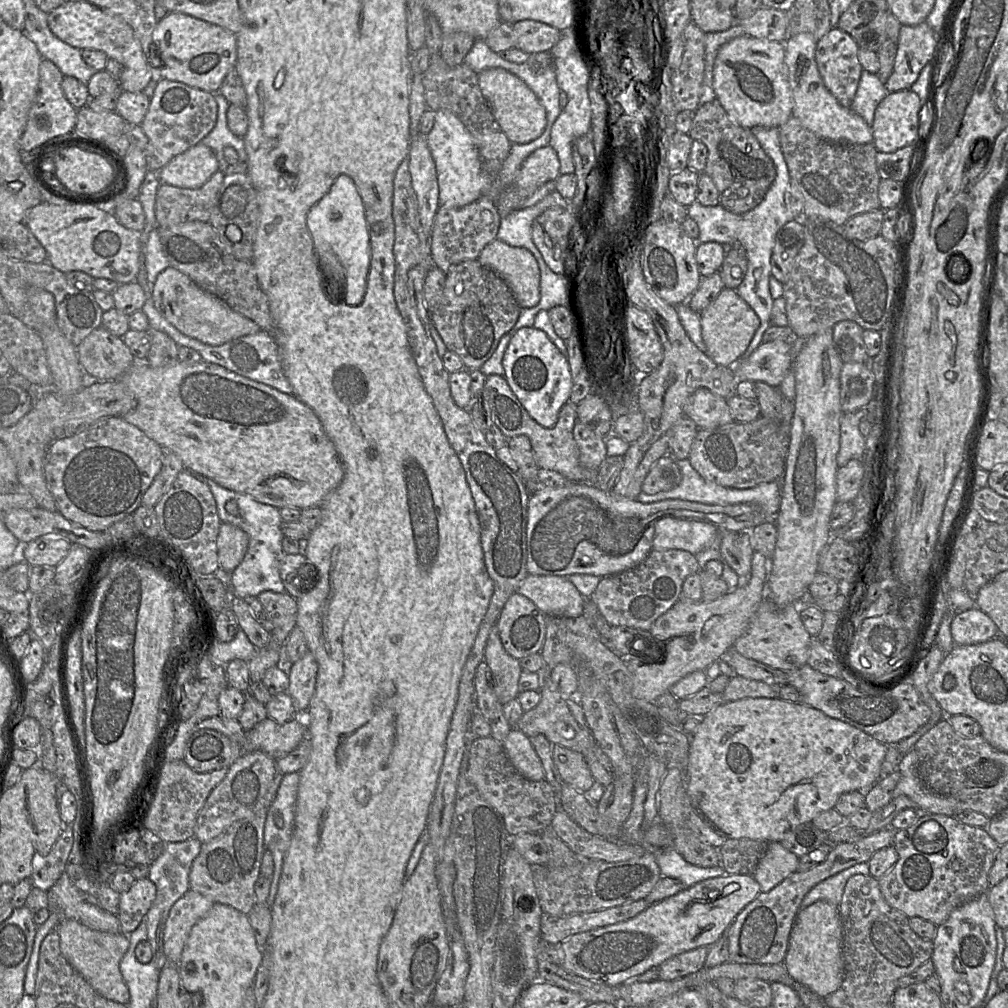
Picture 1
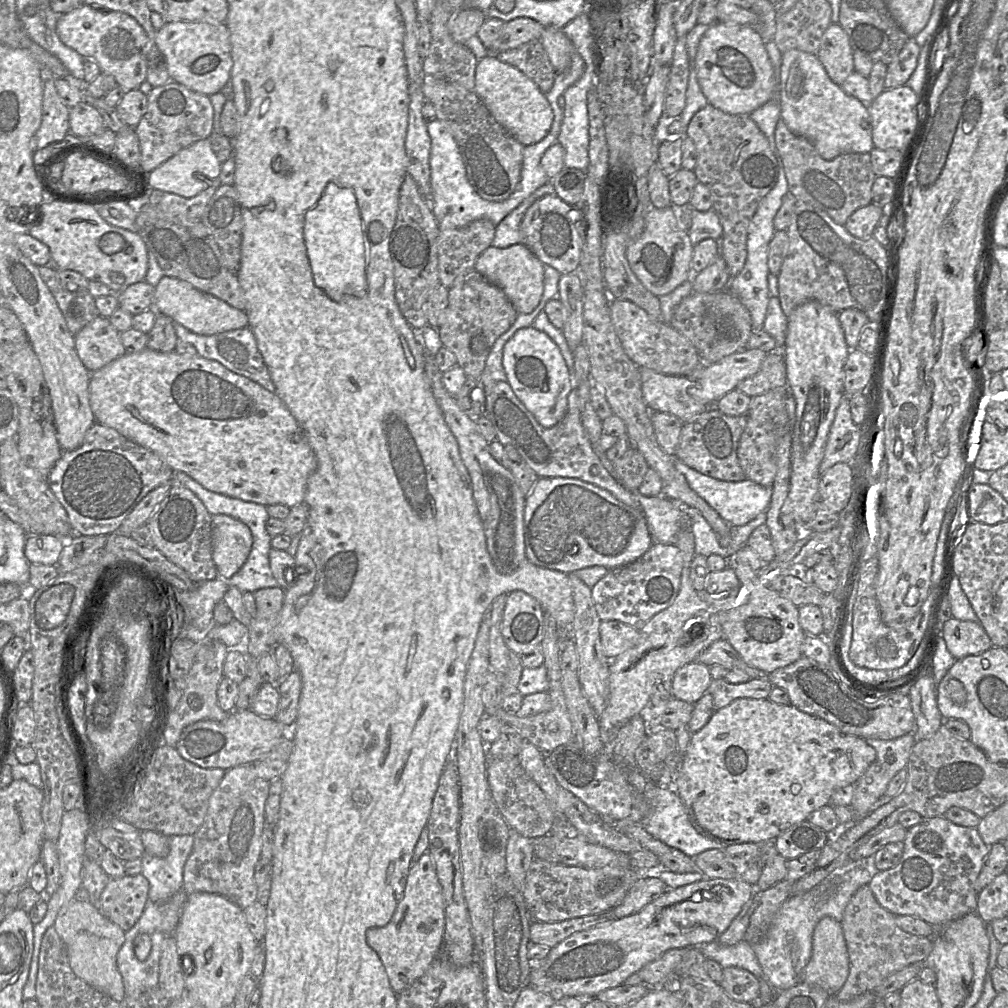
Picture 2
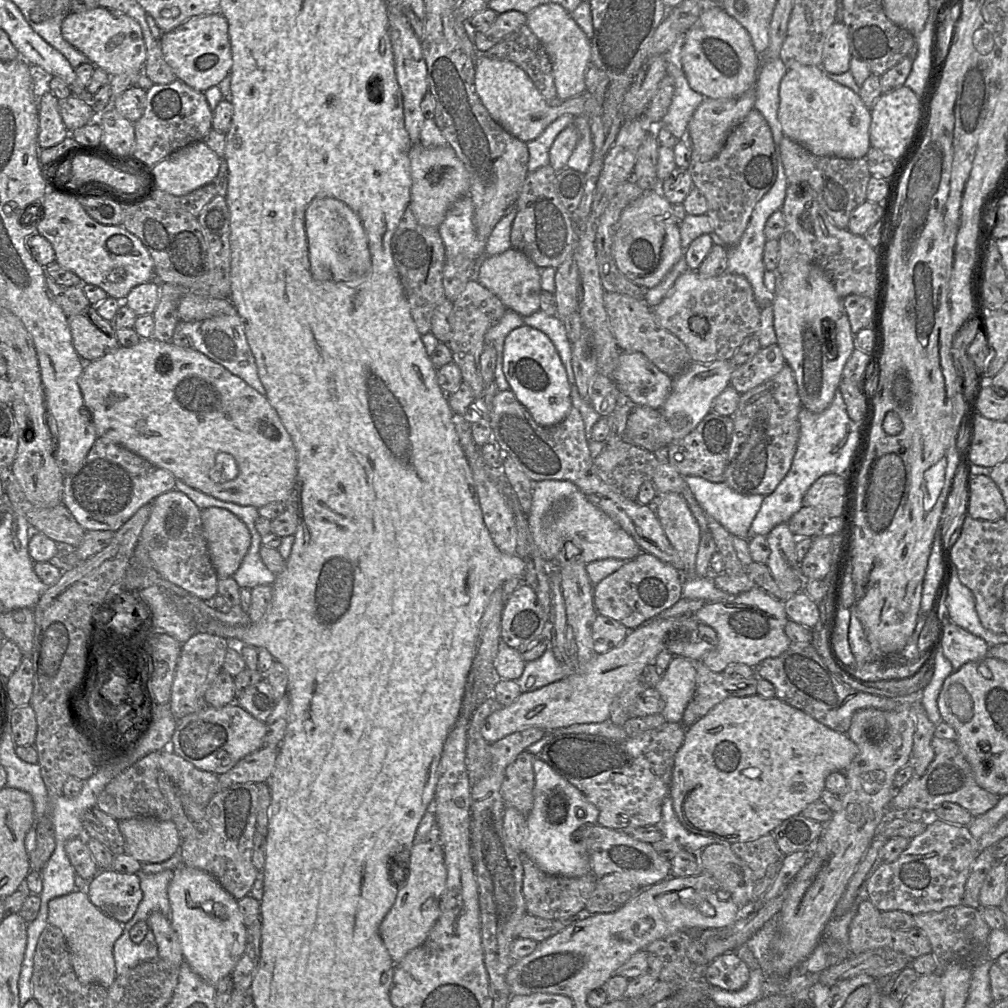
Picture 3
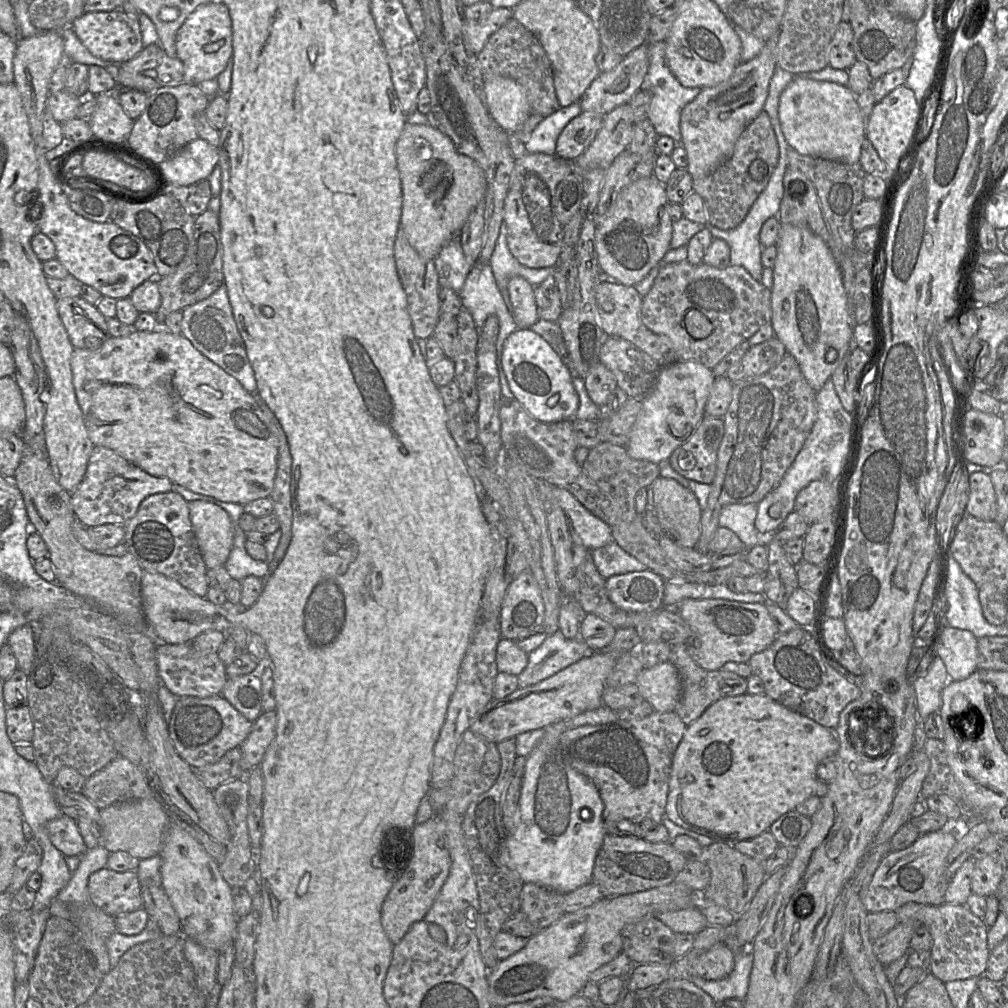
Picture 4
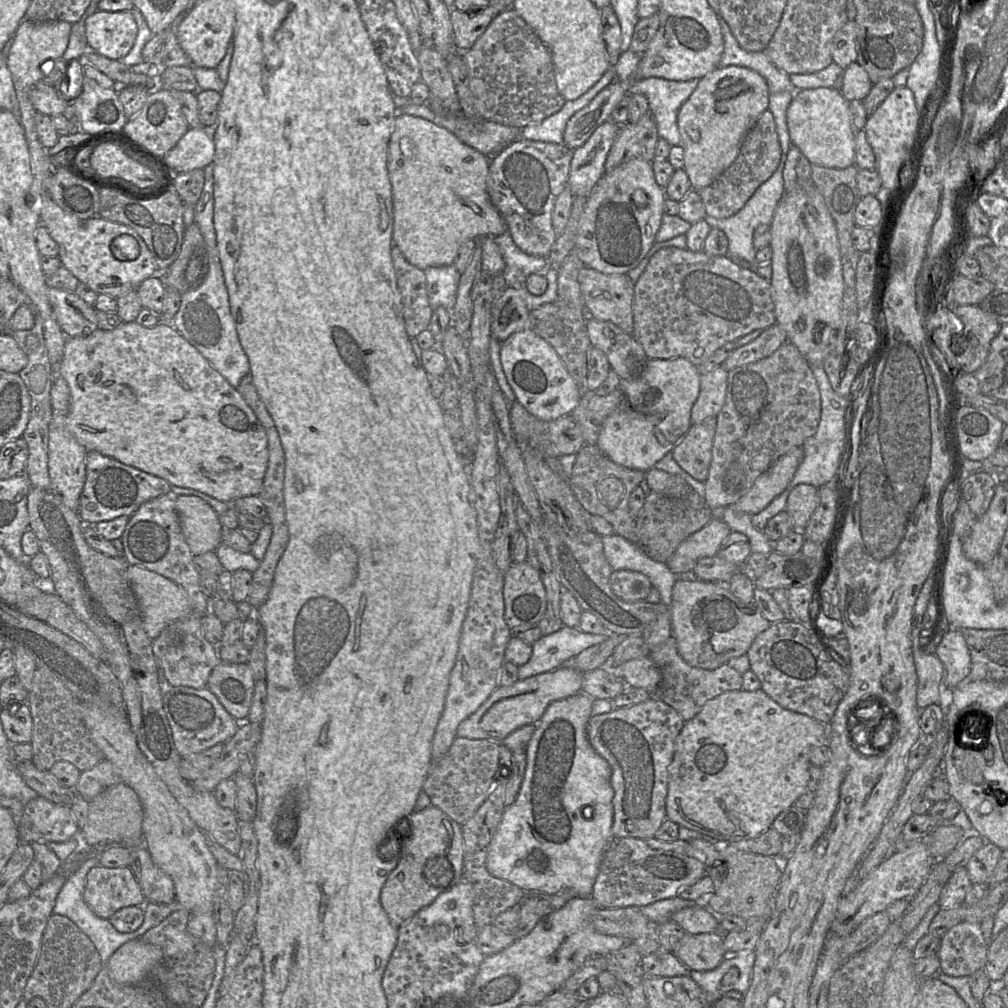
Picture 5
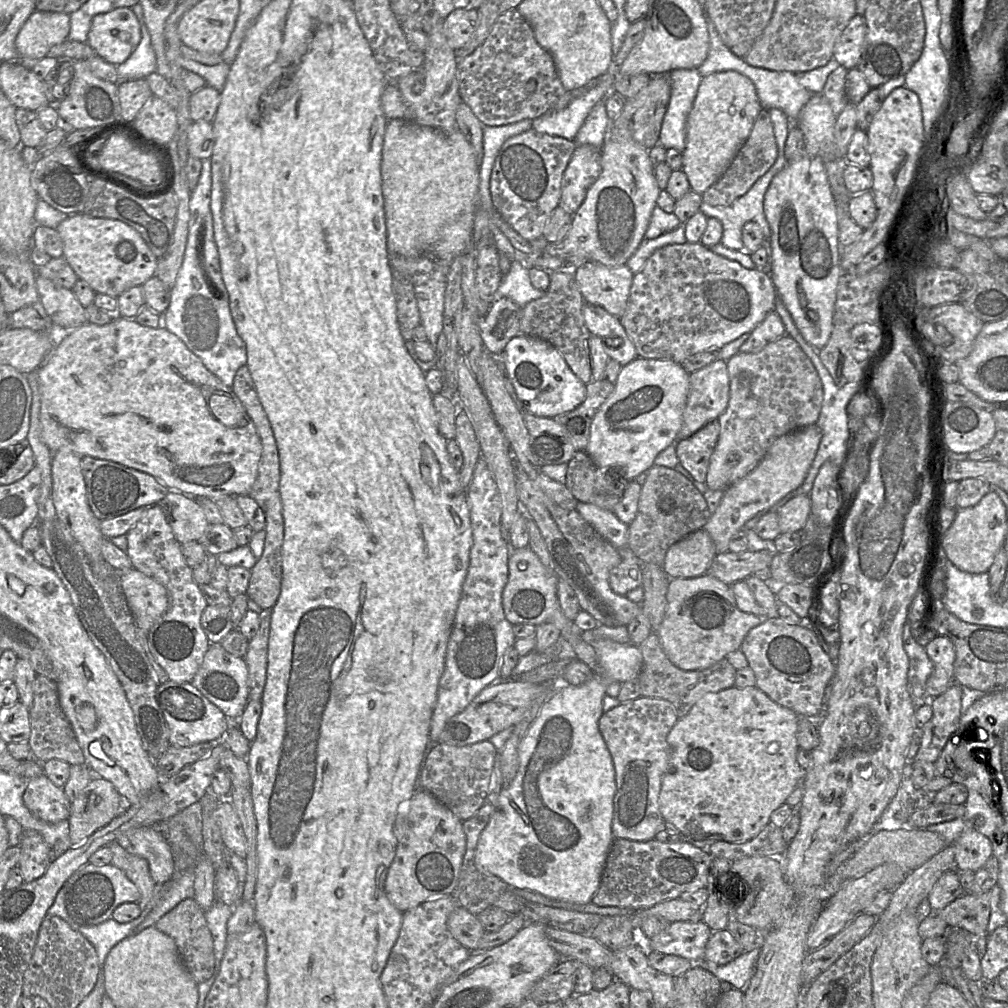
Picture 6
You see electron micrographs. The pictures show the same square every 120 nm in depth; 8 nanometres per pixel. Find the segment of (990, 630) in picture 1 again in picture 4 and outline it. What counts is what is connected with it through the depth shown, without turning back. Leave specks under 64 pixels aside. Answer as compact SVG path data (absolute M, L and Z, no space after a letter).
M944 619L944 629L935 649L945 664L949 680L964 680L978 669L977 642L973 633L948 626Z

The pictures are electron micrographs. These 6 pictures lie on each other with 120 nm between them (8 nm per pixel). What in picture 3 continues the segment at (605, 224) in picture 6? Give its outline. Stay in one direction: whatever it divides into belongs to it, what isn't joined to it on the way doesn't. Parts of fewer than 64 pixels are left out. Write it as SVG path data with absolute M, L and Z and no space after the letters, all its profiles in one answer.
M650 190L644 191L621 213L612 255L618 269L644 289L657 286L684 254L679 223L672 206L659 190Z

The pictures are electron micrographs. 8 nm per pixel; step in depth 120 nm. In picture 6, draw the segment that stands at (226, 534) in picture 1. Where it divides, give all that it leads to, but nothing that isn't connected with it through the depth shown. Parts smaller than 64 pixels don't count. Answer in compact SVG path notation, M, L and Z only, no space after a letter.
M169 490L158 504L180 544L199 541L209 526L198 501L187 498L180 490Z

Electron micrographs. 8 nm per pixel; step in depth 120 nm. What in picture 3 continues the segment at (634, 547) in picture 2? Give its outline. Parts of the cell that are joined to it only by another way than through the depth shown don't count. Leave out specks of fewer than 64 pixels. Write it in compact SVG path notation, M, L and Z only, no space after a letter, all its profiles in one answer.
M543 480L534 483L527 521L535 545L552 568L556 563L586 565L607 558L629 561L643 552L628 533L592 505L579 489L567 480Z

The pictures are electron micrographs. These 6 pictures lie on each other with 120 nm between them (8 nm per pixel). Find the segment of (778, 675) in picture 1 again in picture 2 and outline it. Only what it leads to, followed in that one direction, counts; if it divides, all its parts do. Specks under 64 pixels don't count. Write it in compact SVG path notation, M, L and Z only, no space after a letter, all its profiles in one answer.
M725 638L713 642L698 655L695 661L708 667L719 665L728 671L740 670L745 672L750 678L766 677L760 670L745 663Z

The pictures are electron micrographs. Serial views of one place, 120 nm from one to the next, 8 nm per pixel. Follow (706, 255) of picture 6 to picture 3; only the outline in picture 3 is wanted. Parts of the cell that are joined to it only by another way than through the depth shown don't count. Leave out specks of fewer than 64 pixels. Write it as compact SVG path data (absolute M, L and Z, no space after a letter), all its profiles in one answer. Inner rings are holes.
M690 269L676 279L666 297L652 310L657 322L686 346L691 363L730 361L743 340L756 332L761 311L744 276L727 272L716 277L704 277ZM696 315L704 317L709 324L709 331L703 336L690 330L689 320Z

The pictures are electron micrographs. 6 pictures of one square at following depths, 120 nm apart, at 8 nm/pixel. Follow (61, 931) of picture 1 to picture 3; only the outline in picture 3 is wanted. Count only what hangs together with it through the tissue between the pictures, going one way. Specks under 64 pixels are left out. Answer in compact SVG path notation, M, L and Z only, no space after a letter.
M80 890L50 900L48 923L63 932L78 979L82 983L99 984L108 989L117 977L113 946L123 933L123 925L98 909L92 904L86 891Z

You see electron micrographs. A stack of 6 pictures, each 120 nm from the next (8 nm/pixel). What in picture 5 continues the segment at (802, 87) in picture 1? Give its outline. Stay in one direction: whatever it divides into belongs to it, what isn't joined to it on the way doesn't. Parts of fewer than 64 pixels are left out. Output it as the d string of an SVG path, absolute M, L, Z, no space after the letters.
M836 88L797 90L787 109L787 126L792 145L798 147L810 164L844 169L855 165L855 137L849 101Z

